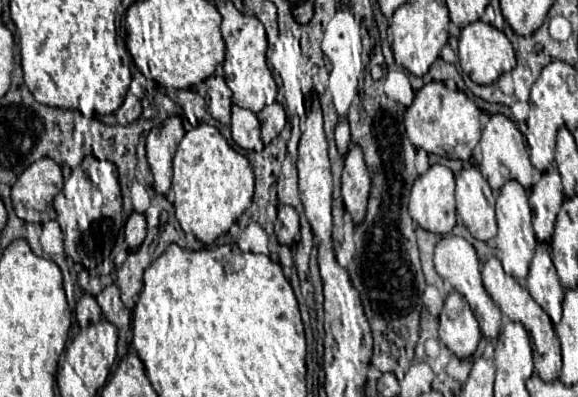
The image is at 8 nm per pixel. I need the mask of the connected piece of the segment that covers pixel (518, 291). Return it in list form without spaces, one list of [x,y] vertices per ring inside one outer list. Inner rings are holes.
[[[491,257],[483,269],[483,283],[487,293],[491,295],[491,299],[495,301],[495,305],[501,309],[501,313],[511,319],[511,321],[521,321],[525,329],[531,337],[531,341],[535,343],[535,351],[537,357],[534,357],[534,366],[537,373],[541,373],[541,377],[545,377],[545,381],[555,381],[559,377],[561,371],[561,347],[559,347],[559,339],[555,335],[555,329],[551,325],[551,319],[545,315],[545,311],[533,301],[533,297],[529,295],[529,291],[511,275],[507,275],[499,263],[497,257]]]

